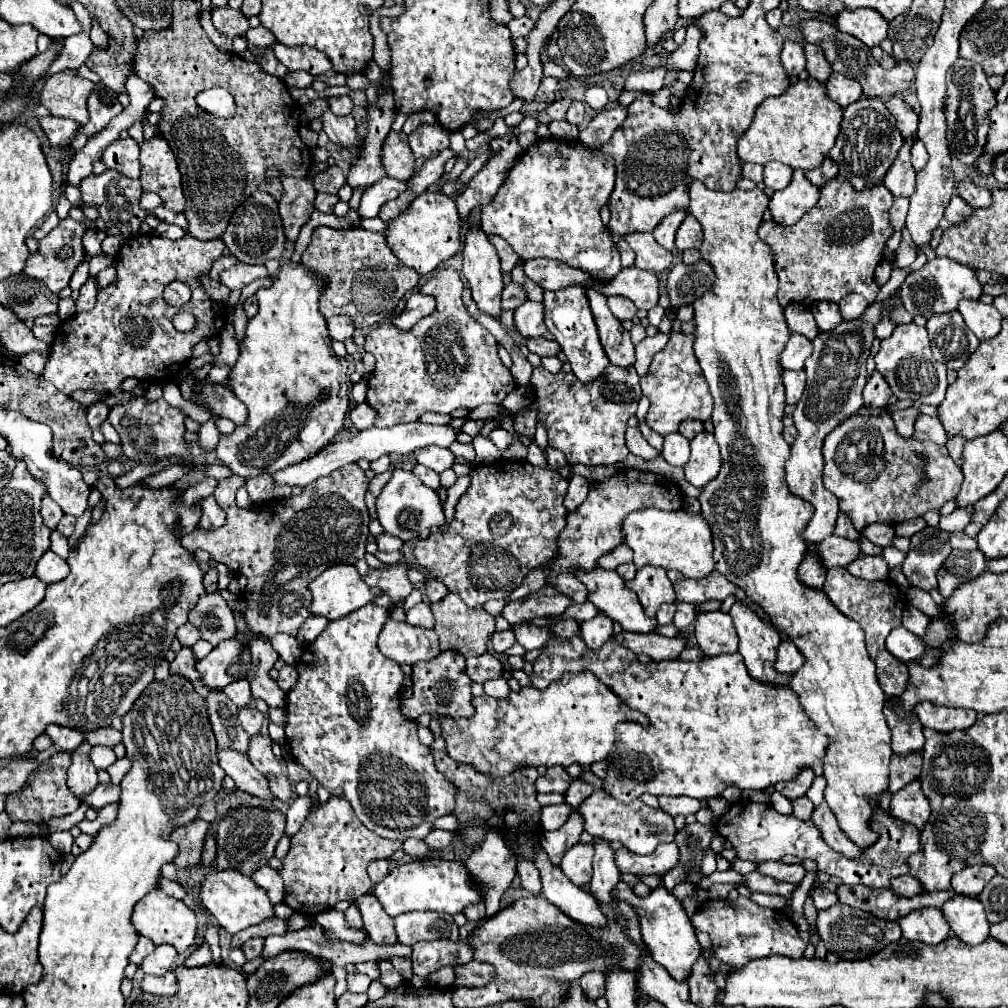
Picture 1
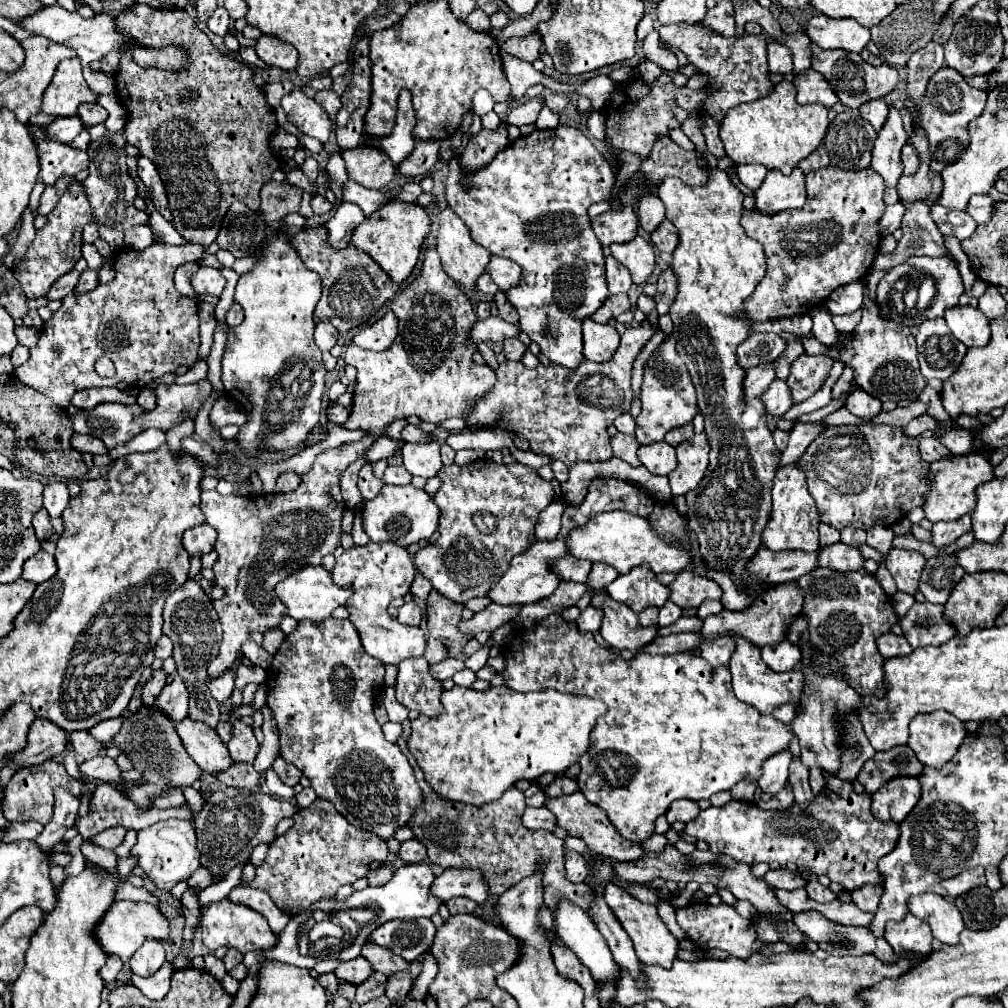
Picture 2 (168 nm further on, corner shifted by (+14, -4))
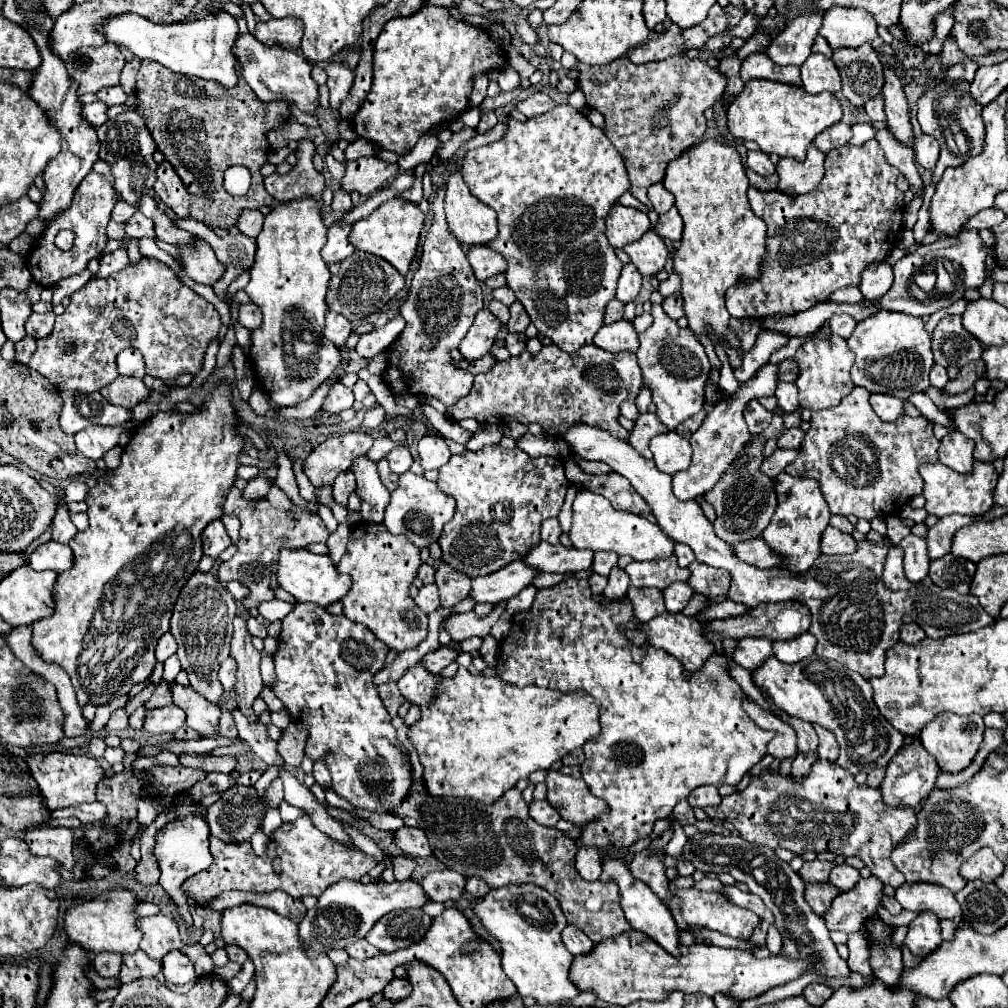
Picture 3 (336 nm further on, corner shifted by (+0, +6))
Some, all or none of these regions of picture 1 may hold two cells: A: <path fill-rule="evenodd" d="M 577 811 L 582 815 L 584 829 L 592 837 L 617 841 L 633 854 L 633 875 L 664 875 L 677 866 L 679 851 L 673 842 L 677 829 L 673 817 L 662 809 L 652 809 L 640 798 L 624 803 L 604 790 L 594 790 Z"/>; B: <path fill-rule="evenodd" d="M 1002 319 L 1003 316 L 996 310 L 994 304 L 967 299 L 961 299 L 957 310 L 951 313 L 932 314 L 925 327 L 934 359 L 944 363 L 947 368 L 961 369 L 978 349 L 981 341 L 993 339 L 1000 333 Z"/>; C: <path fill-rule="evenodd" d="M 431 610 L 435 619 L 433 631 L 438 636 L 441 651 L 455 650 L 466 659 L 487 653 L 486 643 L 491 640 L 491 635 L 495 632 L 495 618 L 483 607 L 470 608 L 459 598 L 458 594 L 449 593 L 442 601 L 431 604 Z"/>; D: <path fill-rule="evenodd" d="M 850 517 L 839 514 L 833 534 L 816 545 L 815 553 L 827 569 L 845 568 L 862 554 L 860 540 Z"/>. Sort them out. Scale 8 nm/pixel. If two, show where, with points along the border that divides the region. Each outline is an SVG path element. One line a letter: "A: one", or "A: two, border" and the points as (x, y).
A: two, border (672, 842), (662, 842), (645, 855), (633, 854)
B: two, border (956, 310), (961, 314), (967, 328), (980, 341)
C: one
D: two, border (832, 534), (845, 537), (857, 540)

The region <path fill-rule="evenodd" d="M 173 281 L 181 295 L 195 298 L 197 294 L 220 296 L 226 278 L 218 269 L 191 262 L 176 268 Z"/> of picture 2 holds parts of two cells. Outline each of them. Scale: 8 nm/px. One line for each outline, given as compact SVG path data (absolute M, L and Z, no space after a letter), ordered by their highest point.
M198 262L186 263L176 268L173 281L176 286L176 290L179 291L181 295L191 298L195 298L197 296L197 293L194 292L194 289L192 289L190 285L190 277L198 271L198 268L200 268Z
M200 266L190 277L190 285L194 292L200 295L220 296L224 290L226 278L220 270L213 267Z

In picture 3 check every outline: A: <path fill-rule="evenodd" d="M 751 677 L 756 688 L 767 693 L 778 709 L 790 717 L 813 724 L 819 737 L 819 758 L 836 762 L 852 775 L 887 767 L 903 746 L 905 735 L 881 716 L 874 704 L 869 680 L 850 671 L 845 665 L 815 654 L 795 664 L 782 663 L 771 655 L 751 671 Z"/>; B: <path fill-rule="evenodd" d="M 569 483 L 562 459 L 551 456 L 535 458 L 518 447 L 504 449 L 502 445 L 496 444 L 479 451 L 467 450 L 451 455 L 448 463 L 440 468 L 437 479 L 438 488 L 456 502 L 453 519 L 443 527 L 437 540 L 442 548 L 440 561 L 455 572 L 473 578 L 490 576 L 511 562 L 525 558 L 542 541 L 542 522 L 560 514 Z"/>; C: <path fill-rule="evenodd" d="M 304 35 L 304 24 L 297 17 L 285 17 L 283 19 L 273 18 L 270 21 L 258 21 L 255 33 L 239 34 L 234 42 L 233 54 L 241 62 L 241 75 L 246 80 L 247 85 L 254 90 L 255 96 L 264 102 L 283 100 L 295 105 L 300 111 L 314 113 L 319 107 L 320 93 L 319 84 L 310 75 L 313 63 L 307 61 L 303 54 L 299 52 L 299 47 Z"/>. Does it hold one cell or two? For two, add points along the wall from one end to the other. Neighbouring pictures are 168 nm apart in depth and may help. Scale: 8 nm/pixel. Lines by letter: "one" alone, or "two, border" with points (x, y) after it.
A: two, border (813, 724), (819, 723), (825, 726), (837, 740), (839, 751), (834, 761)
B: one
C: two, border (252, 34), (268, 46), (279, 44), (297, 51)

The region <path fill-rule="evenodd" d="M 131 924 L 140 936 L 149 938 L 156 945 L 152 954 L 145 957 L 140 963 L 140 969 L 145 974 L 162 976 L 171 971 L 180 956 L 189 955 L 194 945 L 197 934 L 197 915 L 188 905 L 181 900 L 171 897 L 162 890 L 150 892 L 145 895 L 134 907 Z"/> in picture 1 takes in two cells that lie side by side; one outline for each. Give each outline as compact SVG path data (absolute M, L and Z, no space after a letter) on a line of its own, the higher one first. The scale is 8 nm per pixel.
M162 890L150 892L145 895L134 907L131 924L140 936L149 938L154 945L171 945L180 956L189 955L197 934L197 915L181 900L171 897Z
M158 945L152 954L143 959L139 967L145 974L162 976L171 971L170 969L179 962L179 957L171 945Z

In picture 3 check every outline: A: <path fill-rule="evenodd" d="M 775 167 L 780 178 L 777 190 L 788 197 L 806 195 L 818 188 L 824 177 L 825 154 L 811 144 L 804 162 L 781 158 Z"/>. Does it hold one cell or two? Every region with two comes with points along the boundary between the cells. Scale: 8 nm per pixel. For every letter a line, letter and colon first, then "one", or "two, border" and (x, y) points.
A: one

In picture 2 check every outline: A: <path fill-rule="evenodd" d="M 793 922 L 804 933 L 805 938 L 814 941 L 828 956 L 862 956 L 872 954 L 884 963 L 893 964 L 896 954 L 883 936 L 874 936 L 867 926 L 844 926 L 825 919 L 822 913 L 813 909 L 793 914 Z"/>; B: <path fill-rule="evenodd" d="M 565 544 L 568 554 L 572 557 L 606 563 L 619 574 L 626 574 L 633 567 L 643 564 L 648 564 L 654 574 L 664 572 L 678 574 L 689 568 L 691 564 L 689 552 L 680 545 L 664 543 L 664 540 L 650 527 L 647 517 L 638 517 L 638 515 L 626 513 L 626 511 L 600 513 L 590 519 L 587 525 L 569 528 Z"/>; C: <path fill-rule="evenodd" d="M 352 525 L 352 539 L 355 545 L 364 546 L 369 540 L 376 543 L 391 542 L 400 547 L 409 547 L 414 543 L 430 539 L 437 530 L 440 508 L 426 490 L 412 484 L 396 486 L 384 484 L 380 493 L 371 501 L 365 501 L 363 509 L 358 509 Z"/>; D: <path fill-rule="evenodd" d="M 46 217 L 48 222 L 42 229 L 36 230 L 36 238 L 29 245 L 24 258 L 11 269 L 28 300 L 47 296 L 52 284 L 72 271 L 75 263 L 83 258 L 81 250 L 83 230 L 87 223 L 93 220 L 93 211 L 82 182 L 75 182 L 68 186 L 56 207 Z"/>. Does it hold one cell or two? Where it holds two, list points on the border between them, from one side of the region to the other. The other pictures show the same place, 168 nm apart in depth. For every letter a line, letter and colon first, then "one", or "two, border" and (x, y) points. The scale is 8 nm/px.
A: one
B: one
C: two, border (363, 509), (363, 529), (369, 539)
D: one

